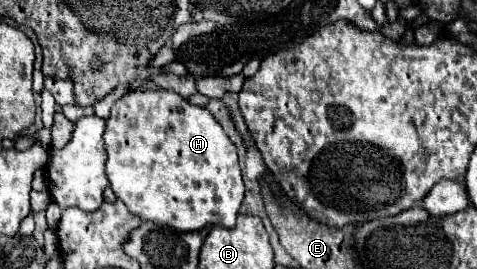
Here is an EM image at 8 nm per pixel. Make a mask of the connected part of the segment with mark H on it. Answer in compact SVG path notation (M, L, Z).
M132 90L112 106L110 118L106 120L104 142L108 152L106 176L116 198L120 198L132 214L182 232L202 230L214 224L234 228L244 198L238 154L222 126L218 126L218 120L206 108L190 104L172 90Z

